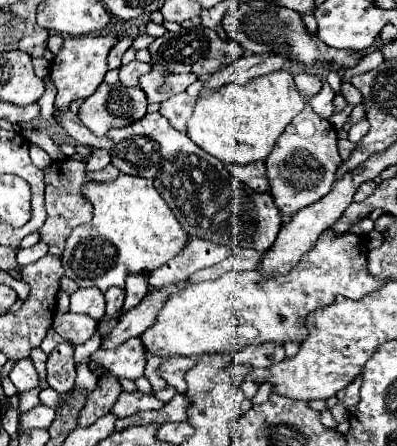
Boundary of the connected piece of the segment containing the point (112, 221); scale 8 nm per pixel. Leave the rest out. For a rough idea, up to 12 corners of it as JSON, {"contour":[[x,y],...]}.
{"contour":[[149,178],[87,184],[65,276],[103,294],[189,244]]}

